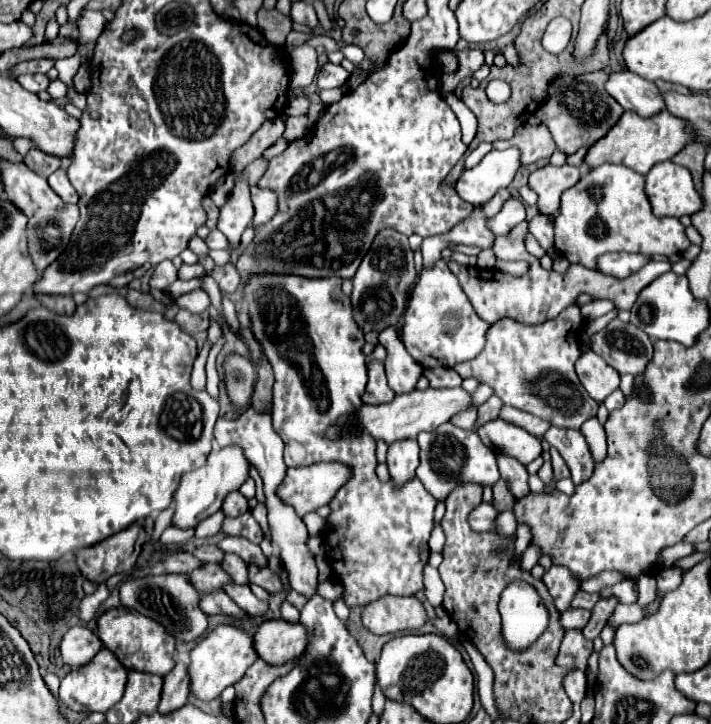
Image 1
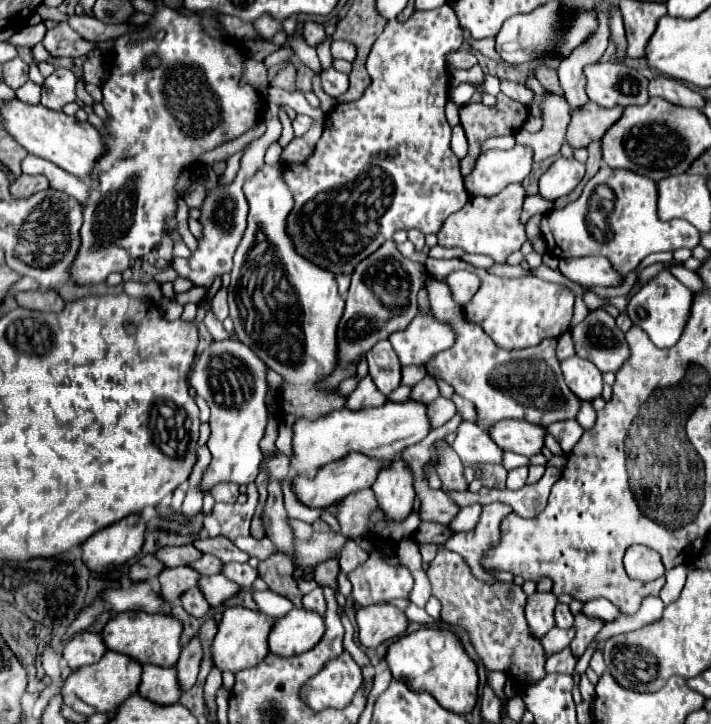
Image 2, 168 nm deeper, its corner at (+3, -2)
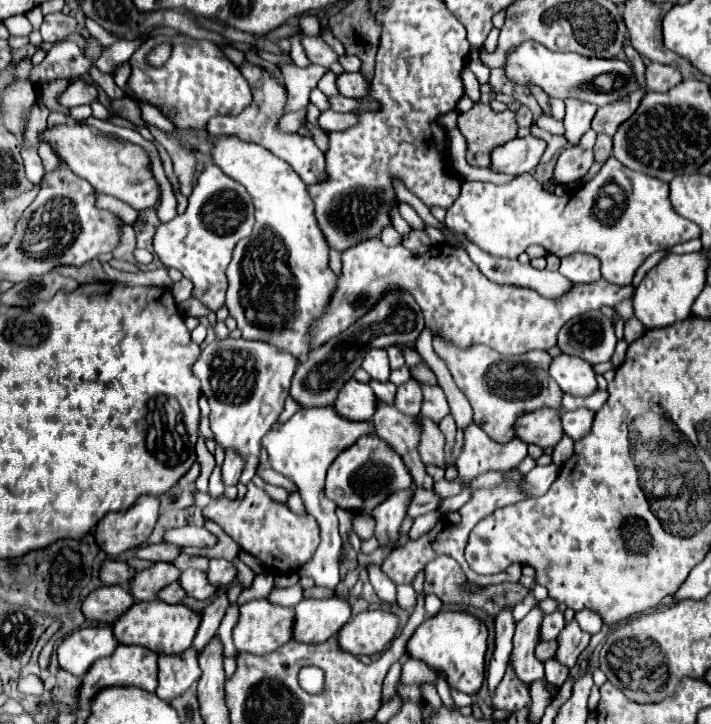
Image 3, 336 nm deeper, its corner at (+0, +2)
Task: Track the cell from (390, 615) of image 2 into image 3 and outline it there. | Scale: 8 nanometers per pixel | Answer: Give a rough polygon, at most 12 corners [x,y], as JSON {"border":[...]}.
{"border":[[368,609],[352,617],[338,643],[374,655],[396,635],[400,617]]}

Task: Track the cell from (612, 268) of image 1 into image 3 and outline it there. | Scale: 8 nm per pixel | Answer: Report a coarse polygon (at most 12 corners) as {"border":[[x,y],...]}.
{"border":[[584,253],[564,257],[558,271],[572,283],[602,277],[600,261]]}

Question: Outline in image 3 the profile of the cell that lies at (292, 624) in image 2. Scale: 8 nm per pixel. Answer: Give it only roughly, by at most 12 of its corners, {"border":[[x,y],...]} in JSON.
{"border":[[302,599],[292,639],[324,643],[350,619],[340,599]]}

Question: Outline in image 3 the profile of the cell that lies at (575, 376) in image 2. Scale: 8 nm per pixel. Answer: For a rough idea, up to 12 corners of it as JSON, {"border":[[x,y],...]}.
{"border":[[558,355],[550,375],[564,393],[592,395],[596,371],[574,355]]}

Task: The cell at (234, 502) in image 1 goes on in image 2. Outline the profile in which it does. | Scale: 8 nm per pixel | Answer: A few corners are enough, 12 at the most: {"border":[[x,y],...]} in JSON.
{"border":[[217,483],[211,489],[215,501],[233,503],[239,497],[237,483]]}

